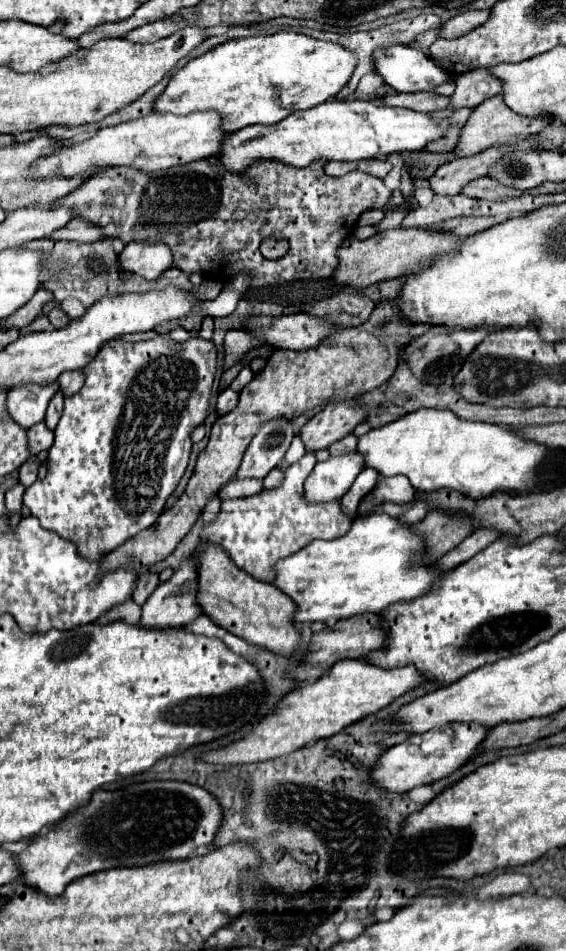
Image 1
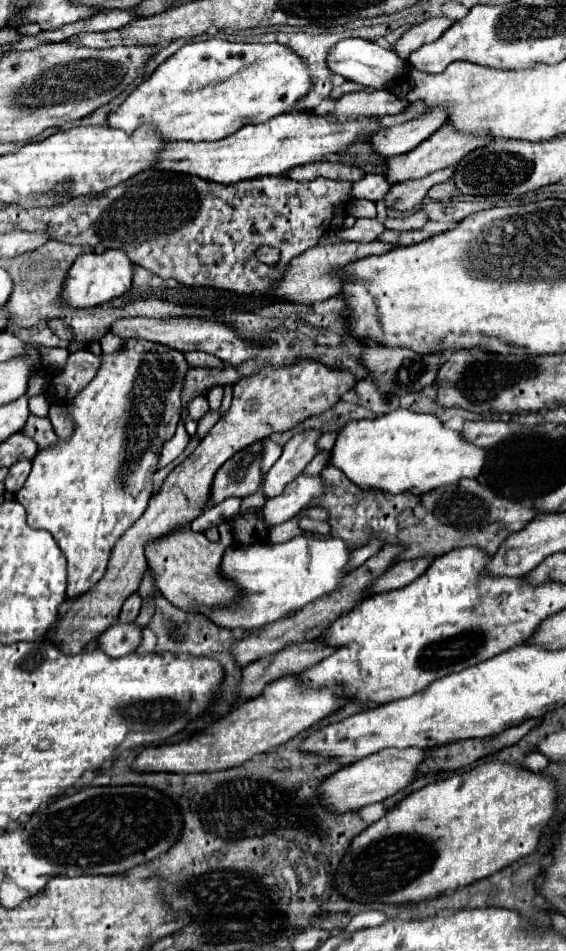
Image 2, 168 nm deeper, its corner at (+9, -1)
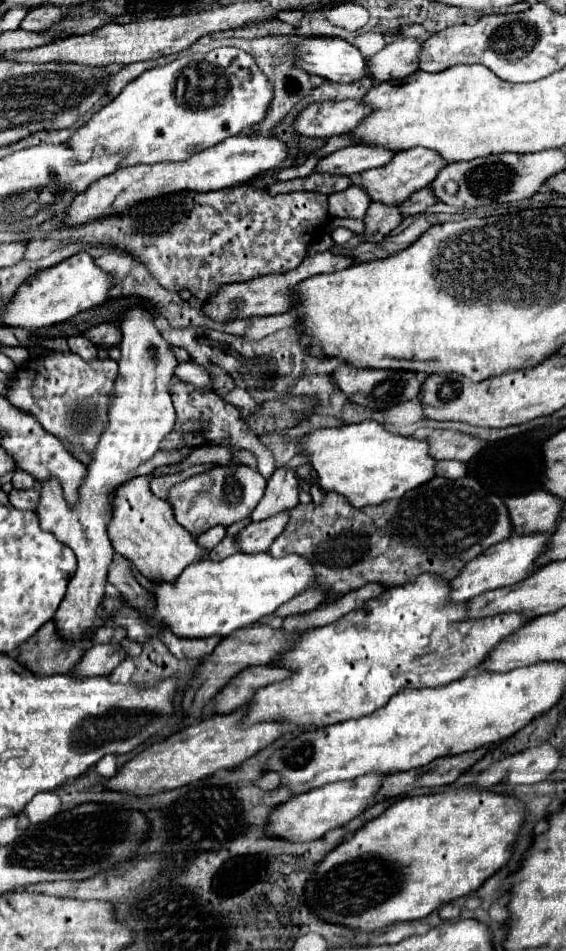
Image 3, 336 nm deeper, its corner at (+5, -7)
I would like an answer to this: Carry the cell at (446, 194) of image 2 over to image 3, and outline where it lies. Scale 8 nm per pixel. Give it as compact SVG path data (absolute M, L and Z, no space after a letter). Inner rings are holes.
M424 187L422 191L412 193L412 195L400 205L400 209L402 209L402 215L406 217L406 215L418 215L418 213L424 213L426 207L436 205L436 203L438 203L438 199L436 199L434 191L432 191L430 187Z

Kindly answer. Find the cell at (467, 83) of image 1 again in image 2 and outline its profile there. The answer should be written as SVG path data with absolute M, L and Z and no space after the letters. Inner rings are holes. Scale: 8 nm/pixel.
M436 109L432 113L424 113L402 125L380 129L368 139L368 143L372 145L372 151L382 157L402 155L412 151L424 139L428 139L444 123L446 123L446 109Z

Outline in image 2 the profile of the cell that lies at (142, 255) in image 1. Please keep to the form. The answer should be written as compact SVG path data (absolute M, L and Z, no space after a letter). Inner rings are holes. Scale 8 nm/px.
M110 249L104 253L82 253L76 257L74 265L66 273L60 299L74 309L94 307L124 295L130 289L130 285L132 285L132 261L126 257L126 253L116 249Z

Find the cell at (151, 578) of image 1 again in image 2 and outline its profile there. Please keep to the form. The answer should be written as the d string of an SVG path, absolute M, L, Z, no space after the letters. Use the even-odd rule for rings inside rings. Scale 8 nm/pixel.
M132 593L130 599L126 599L124 607L122 607L122 613L118 617L120 623L132 623L136 617L138 617L138 611L140 611L140 595L138 593Z

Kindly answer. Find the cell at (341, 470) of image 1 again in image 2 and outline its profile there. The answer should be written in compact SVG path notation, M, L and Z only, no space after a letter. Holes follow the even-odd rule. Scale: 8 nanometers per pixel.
M302 473L284 489L282 495L268 499L260 509L260 515L268 527L274 527L298 515L298 511L304 509L314 497L318 497L318 493L322 493L320 475L308 477Z

